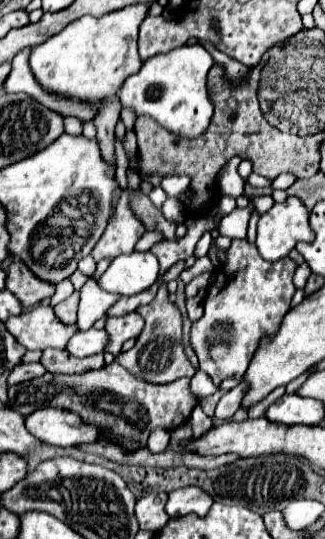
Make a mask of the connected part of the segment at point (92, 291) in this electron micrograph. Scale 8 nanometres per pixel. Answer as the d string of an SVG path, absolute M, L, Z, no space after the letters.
M89 277L80 289L79 314L77 314L77 326L79 330L89 330L95 320L99 320L121 296L102 290L97 280Z

